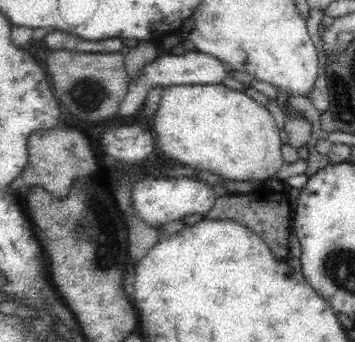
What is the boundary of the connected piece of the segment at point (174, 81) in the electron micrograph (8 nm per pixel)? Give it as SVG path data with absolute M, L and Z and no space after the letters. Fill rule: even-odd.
M198 50L184 51L183 55L163 55L159 56L150 66L142 68L142 74L136 80L129 80L128 92L121 102L121 108L117 117L126 118L137 112L146 98L148 90L156 85L218 85L225 84L226 80L232 78L230 70L224 62L212 55Z

